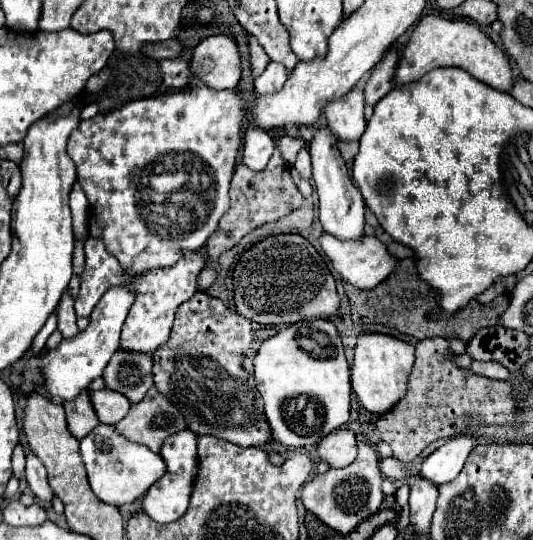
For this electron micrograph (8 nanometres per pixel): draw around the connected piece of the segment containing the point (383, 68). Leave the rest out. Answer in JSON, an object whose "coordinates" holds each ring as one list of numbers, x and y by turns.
{"coordinates":[[390,50,386,52,386,56,382,58,382,62,370,72,370,78,364,86,364,94,366,94,366,104,374,106,380,98,384,98,390,88,394,88,392,78,394,78,394,70,398,64,398,52]]}

